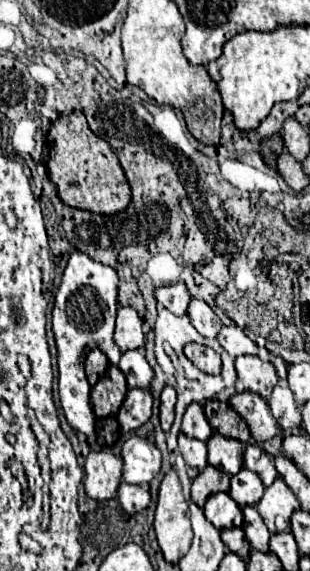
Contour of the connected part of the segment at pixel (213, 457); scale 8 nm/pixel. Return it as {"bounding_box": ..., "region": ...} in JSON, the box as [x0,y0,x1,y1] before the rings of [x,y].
{"bounding_box":[208,433,242,475],"region":[[[214,433],[208,441],[208,463],[216,469],[224,471],[226,475],[236,475],[242,469],[242,449],[240,441],[232,441],[220,433]]]}

